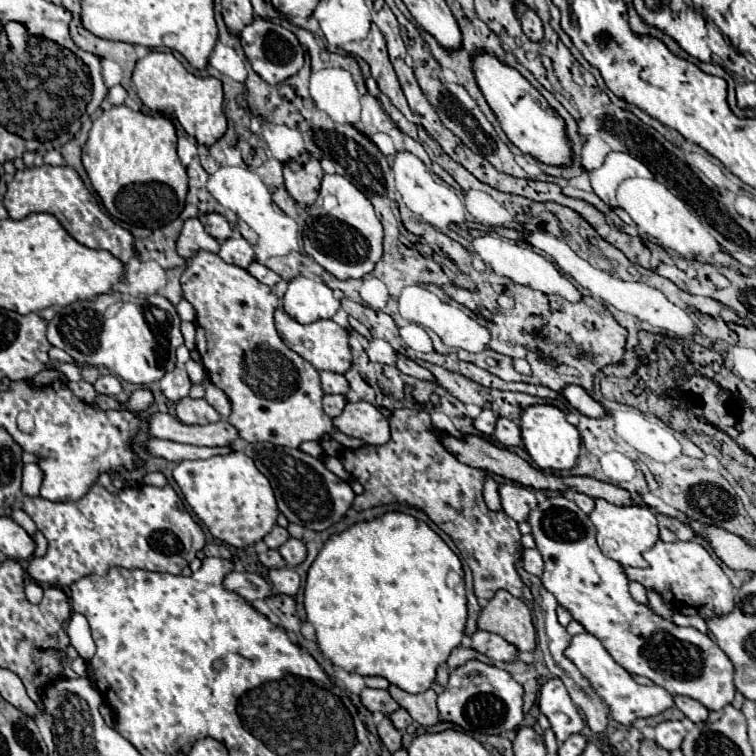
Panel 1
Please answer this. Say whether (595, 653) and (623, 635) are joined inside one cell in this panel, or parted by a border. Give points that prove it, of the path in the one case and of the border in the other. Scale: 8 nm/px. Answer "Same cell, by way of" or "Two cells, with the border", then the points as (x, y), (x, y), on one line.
Two cells, with the border (587, 632), (598, 637), (604, 644), (606, 651), (614, 658), (614, 661), (618, 665), (625, 667), (633, 675)

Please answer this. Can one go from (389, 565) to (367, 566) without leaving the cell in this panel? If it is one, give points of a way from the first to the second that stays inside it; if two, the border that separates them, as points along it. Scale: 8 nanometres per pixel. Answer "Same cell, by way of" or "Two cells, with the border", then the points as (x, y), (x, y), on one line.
Same cell, by way of (378, 570)

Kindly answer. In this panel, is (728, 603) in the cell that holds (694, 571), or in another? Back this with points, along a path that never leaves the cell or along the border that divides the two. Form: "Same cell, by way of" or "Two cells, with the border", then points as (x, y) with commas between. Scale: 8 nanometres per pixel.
Same cell, by way of (726, 597)

